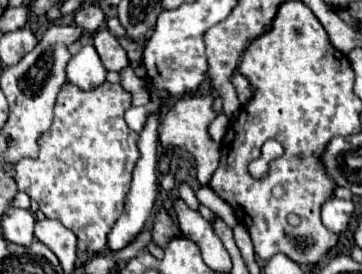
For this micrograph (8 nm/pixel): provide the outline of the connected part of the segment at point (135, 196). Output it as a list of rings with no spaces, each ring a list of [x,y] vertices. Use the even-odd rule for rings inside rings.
[[[149,114],[147,116],[147,122],[145,122],[145,128],[141,130],[139,134],[139,152],[141,152],[141,158],[135,166],[135,172],[133,172],[133,182],[131,182],[131,192],[125,200],[125,210],[123,214],[119,216],[119,220],[115,222],[113,230],[109,232],[109,238],[107,238],[107,248],[117,252],[121,248],[125,248],[145,226],[151,210],[153,210],[153,202],[155,202],[155,192],[157,192],[157,126],[159,126],[159,116],[157,114]]]

